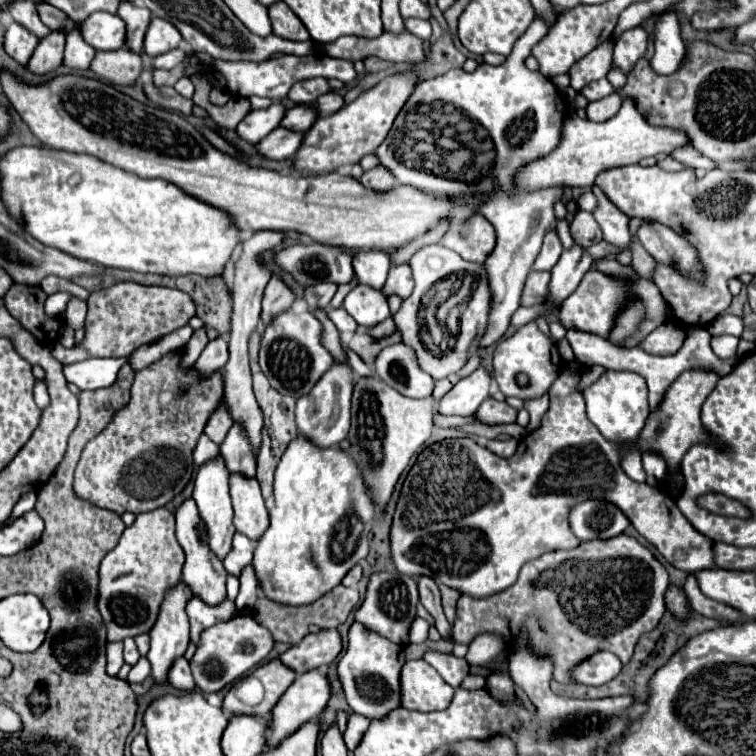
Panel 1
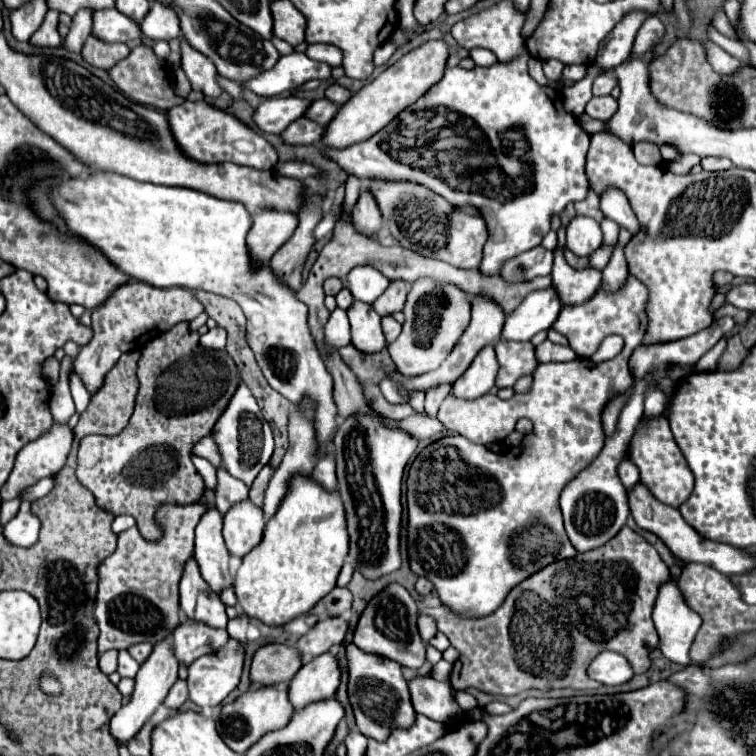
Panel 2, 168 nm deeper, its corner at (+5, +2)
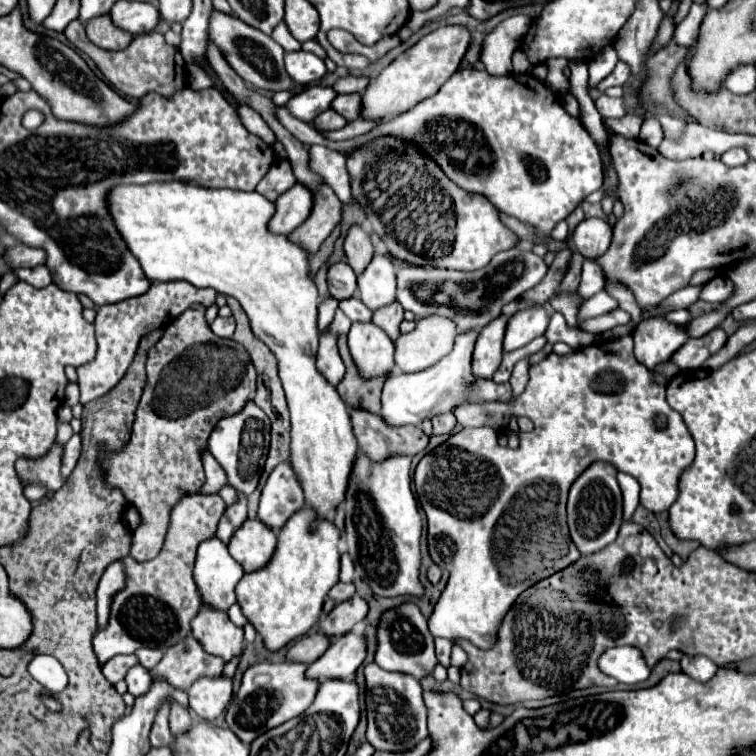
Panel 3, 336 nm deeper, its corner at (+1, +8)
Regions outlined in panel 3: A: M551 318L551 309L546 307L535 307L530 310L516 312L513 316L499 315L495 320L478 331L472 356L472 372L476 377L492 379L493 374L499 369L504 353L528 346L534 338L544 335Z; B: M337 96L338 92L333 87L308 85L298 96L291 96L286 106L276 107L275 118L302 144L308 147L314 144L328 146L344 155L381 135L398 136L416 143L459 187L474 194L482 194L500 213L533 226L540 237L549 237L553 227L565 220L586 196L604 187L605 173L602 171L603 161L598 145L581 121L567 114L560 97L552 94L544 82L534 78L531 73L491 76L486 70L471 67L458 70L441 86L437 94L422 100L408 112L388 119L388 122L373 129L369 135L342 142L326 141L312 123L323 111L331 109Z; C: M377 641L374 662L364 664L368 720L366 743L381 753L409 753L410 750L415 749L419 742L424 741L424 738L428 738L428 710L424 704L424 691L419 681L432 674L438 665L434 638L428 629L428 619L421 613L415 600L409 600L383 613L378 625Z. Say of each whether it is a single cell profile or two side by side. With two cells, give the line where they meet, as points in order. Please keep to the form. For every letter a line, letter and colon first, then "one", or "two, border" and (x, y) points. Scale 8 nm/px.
A: two, border (509, 317), (502, 339), (502, 349), (504, 352)
B: two, border (286, 106), (292, 115), (311, 123)
C: two, border (374, 660), (382, 669), (406, 673), (418, 681)

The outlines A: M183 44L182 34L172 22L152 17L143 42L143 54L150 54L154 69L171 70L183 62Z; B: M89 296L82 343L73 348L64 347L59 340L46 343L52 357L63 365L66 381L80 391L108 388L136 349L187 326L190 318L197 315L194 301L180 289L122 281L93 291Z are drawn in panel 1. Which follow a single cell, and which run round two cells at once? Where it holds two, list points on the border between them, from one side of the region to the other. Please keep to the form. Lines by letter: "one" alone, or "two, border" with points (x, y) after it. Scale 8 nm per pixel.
A: two, border (182, 46), (166, 51), (150, 58)
B: two, border (128, 357), (126, 355), (123, 357), (89, 357), (76, 361), (73, 364), (63, 365)

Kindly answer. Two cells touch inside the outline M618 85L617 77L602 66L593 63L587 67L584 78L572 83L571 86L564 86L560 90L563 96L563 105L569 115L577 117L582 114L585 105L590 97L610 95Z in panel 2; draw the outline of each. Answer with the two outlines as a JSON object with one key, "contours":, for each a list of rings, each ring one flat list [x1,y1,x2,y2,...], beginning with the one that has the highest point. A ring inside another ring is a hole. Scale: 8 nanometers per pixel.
{"contours":[[[593,63,587,67,587,73,583,79,572,83,571,86,564,86,560,92,563,96,565,111,573,117,581,115,585,105,590,100,593,82,596,78,608,72,602,66]],[[613,72,605,73,604,75,599,76,593,82,591,96,607,96,610,95,613,90,618,85,617,77,614,76]]]}

